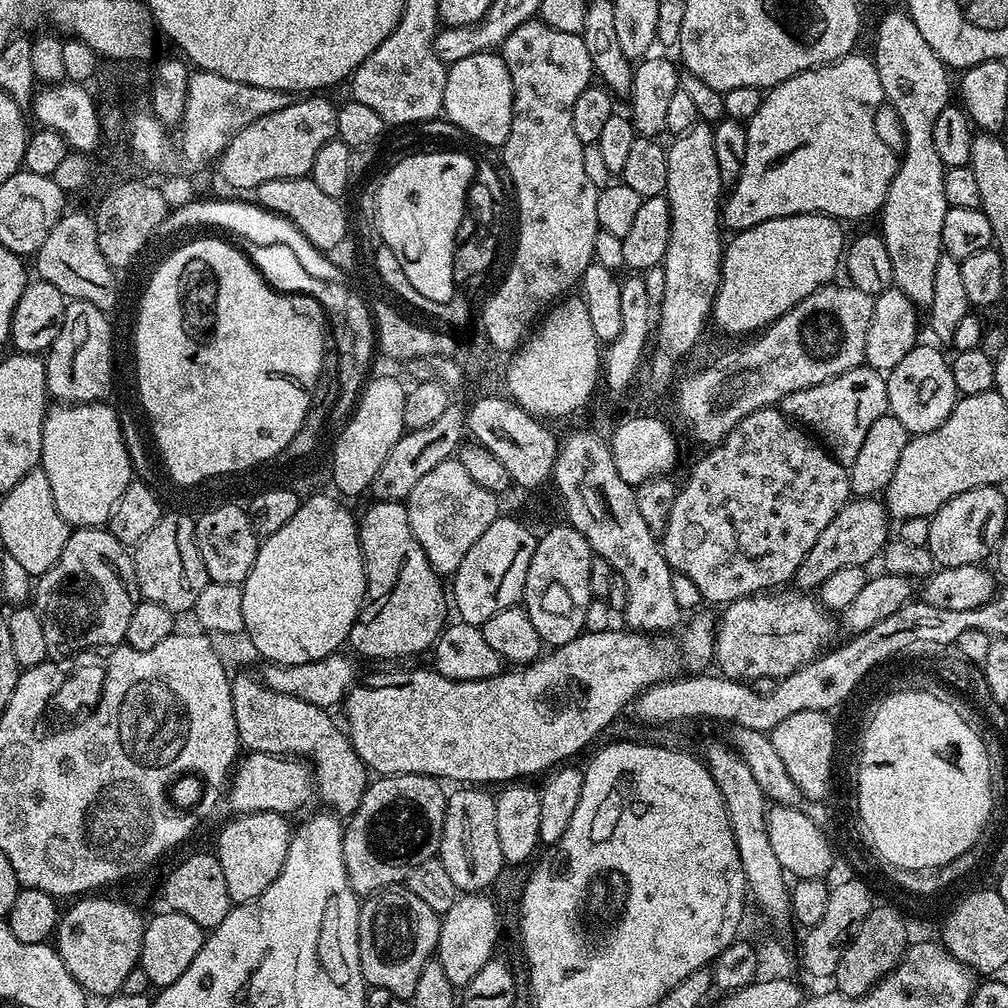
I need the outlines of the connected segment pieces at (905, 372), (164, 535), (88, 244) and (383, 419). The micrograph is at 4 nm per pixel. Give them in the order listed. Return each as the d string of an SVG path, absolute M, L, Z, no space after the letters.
M924 342L917 343L915 348L908 351L906 358L902 358L902 362L898 362L898 366L894 366L891 372L887 373L886 379L888 412L898 418L898 422L902 422L902 426L906 426L912 436L938 430L938 426L942 426L942 422L950 418L950 410L954 410L958 393L954 386L949 357L944 357L938 349L931 348Z
M172 516L164 520L152 535L142 538L134 548L134 559L136 561L136 586L139 595L150 602L158 602L158 606L166 606L173 614L181 614L187 610L195 609L198 602L198 594L202 594L202 586L209 582L206 574L206 566L202 557L197 555L196 544L193 543L191 524L180 516Z
M65 211L35 253L34 261L35 275L50 282L50 286L58 286L69 301L90 302L105 310L115 306L117 273L108 265L106 258L102 258L102 250L98 250L98 230L89 213L87 216L84 212Z
M380 376L369 379L365 384L368 389L366 402L361 403L358 418L352 423L349 432L344 433L344 441L338 440L331 445L332 481L348 496L356 496L359 492L367 493L374 482L374 474L386 462L386 454L394 450L394 442L404 435L404 397L405 385L400 385L392 376Z

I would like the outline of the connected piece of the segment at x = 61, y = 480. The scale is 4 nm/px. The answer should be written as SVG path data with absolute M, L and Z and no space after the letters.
M60 402L55 406L49 407L44 419L44 429L42 430L42 454L40 455L39 467L44 469L46 478L50 478L50 490L54 494L54 506L58 506L58 514L62 514L62 518L69 526L73 529L78 529L98 528L107 525L112 519L113 512L116 511L116 507L126 490L126 486L132 483L134 479L132 460L128 456L126 446L126 433L120 428L120 418L117 409L113 405L111 408L108 402L97 402L95 404L66 404Z

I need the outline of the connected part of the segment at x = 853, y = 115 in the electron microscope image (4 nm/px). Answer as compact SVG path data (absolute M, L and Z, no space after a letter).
M849 54L843 56L841 60L835 60L832 64L826 64L822 68L811 68L786 82L767 89L762 106L758 106L758 114L754 118L746 121L748 133L746 134L746 158L740 168L740 177L731 185L732 193L727 193L722 204L722 224L725 229L732 228L733 233L744 232L747 228L758 226L767 220L782 218L783 216L797 216L807 212L818 212L822 216L835 216L841 222L847 220L860 220L863 216L872 216L881 211L884 207L884 199L890 190L890 182L896 173L898 163L897 153L892 153L892 148L880 137L880 132L876 129L876 111L880 104L885 103L882 82L878 78L875 59L871 55L856 56Z

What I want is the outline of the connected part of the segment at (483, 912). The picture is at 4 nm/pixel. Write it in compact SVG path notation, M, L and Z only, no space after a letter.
M464 894L455 902L454 906L450 906L450 910L443 913L440 922L440 937L436 943L434 953L435 959L440 961L442 970L446 970L446 978L450 978L453 988L460 990L464 985L470 982L470 978L474 978L474 974L478 974L478 970L482 970L482 966L486 966L486 962L494 959L492 952L496 948L496 939L500 936L500 916L496 913L496 908L487 900L484 894Z

